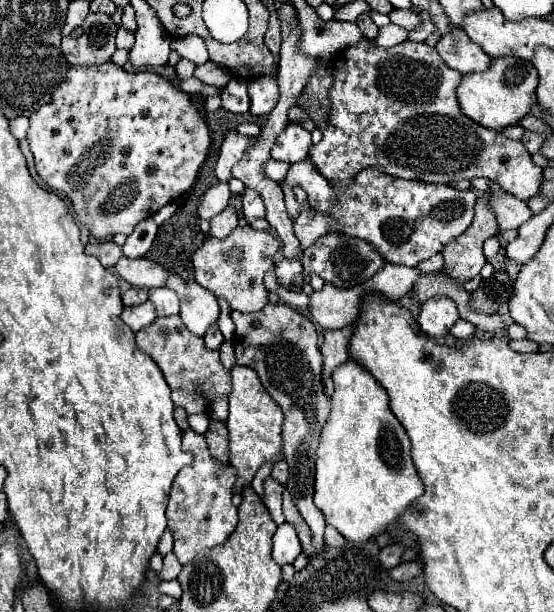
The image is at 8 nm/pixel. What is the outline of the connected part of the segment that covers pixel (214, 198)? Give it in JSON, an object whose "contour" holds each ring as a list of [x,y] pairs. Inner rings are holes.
{"contour":[[[220,182],[220,184],[208,188],[206,194],[200,198],[198,216],[210,220],[212,216],[216,216],[218,212],[222,212],[228,206],[230,196],[232,196],[232,192],[228,190],[228,184],[226,182]]]}

